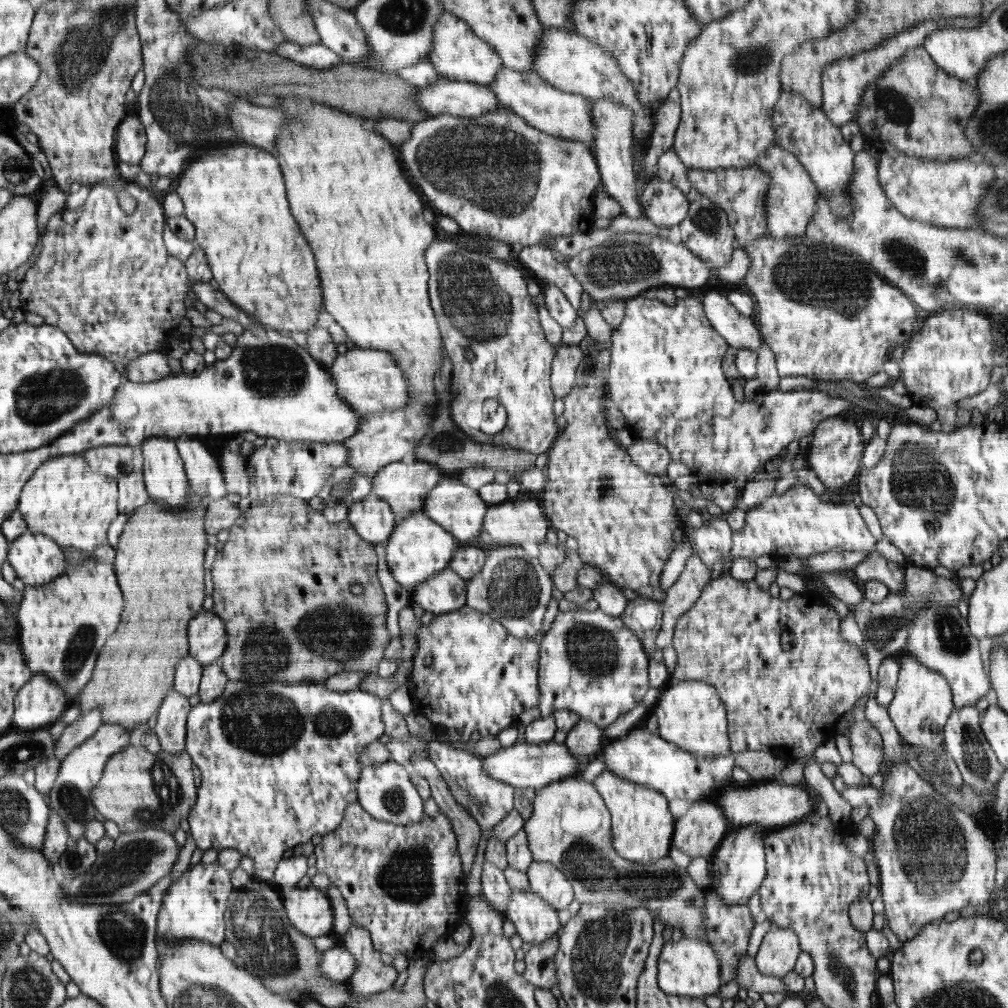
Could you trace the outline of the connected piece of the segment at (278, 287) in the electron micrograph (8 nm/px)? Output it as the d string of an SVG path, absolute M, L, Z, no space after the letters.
M236 144L222 148L222 150L212 150L206 152L204 156L198 156L196 160L190 161L185 172L176 179L176 194L180 196L183 203L183 216L186 216L195 227L195 243L198 247L206 251L206 258L209 258L210 266L213 269L214 280L218 282L218 289L223 292L225 298L232 305L240 308L248 317L260 322L262 326L268 326L273 331L290 334L292 332L308 333L318 326L320 314L322 314L322 292L320 292L320 278L316 270L316 260L312 256L310 246L306 244L304 236L297 220L293 217L292 208L288 206L289 200L286 198L285 178L282 175L280 163L274 153L270 153L263 148L251 144Z

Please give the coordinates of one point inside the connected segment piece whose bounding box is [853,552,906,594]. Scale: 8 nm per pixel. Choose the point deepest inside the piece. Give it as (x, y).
(875, 567)

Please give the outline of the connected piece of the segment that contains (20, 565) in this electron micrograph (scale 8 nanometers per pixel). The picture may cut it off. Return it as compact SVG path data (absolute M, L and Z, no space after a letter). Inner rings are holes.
M27 530L9 542L7 561L27 586L42 586L65 573L68 559L62 546L45 534Z

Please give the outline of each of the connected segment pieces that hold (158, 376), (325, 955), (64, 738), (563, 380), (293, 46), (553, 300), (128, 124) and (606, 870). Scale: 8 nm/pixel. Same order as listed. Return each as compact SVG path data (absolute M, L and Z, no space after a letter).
M158 351L134 358L134 361L126 366L126 378L132 382L156 382L171 374L168 357Z
M341 944L322 952L320 972L324 978L332 982L348 981L354 971L356 971L356 960Z
M100 710L78 716L77 720L71 726L66 727L56 741L55 757L62 762L68 753L88 740L102 726L102 720L103 715Z
M563 345L558 348L558 358L554 358L554 378L550 378L556 398L568 396L575 385L576 370L584 356L579 346Z
M284 41L278 45L277 55L315 69L332 69L341 62L338 53L321 42L313 45L299 45L292 41Z
M540 282L541 292L544 294L547 312L550 317L562 328L572 328L579 317L572 303L565 297L560 287L554 284Z
M132 114L130 118L125 118L117 136L117 153L122 162L139 165L144 157L144 148L148 148L148 132L145 126L140 124L140 118Z
M577 776L570 779L564 778L562 781L536 789L535 800L532 803L532 814L525 821L523 829L527 834L533 860L536 862L550 862L552 866L556 866L570 879L580 882L584 886L584 890L624 892L622 900L630 900L630 902L626 902L626 906L636 908L636 906L643 905L652 912L653 918L662 920L664 927L671 927L672 930L679 928L683 938L708 941L709 926L705 922L706 890L698 887L688 875L686 868L678 866L670 856L659 858L658 862L652 862L650 865L644 865L640 862L632 863L622 858L613 847L611 814L603 802L601 794L592 783L585 782L580 779L580 776Z

